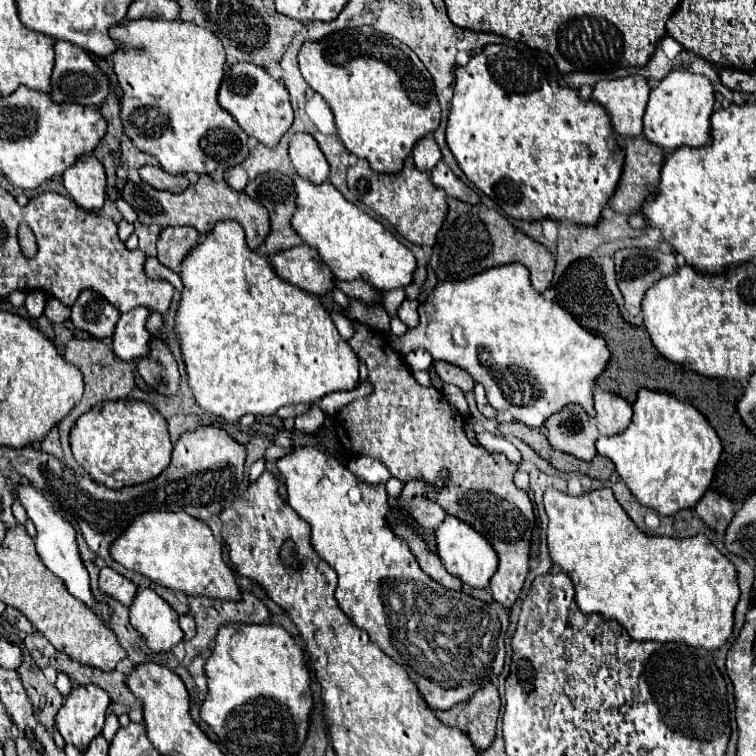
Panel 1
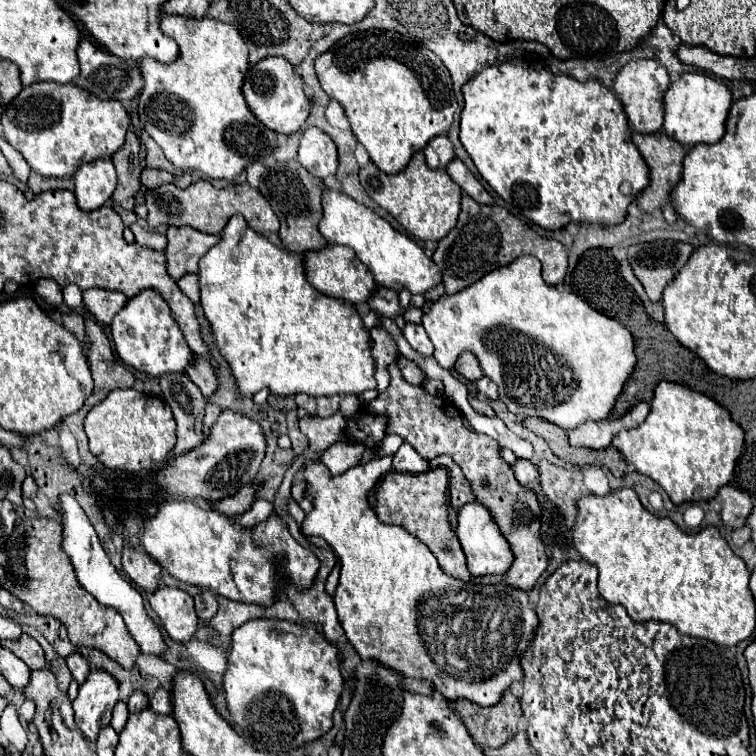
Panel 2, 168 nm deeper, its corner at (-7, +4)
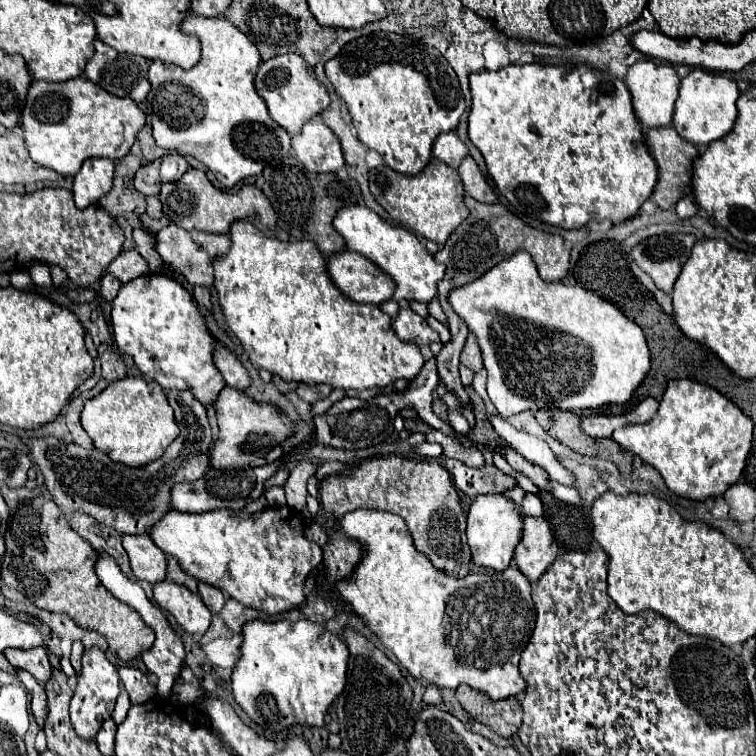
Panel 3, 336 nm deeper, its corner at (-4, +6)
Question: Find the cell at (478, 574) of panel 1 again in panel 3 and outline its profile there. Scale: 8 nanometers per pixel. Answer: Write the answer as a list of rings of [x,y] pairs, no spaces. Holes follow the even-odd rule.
[[[503,494],[477,496],[473,500],[467,512],[467,540],[469,540],[473,562],[477,566],[505,570],[513,558],[515,546],[521,542],[521,534],[523,534],[523,520],[513,500],[509,500]]]

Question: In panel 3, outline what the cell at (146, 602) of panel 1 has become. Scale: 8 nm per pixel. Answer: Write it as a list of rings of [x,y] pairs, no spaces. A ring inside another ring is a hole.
[[[163,580],[153,586],[155,604],[175,616],[181,628],[189,634],[205,634],[211,624],[211,610],[205,606],[199,594],[193,594],[189,588],[175,582]]]

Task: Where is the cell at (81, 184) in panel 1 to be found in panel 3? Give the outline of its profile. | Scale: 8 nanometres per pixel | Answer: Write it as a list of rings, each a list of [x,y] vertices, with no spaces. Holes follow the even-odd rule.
[[[89,158],[73,180],[73,196],[77,208],[87,208],[99,202],[113,186],[113,160]]]

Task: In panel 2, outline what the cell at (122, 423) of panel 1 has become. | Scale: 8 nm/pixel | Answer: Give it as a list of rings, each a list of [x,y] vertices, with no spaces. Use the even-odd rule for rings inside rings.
[[[134,388],[110,392],[84,420],[90,452],[98,462],[108,470],[128,474],[144,474],[158,468],[176,446],[176,427],[172,410],[164,400],[136,392]]]

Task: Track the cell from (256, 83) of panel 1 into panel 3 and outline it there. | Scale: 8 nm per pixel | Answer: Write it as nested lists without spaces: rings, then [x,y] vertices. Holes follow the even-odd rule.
[[[283,54],[263,62],[257,70],[255,86],[257,92],[265,98],[273,120],[285,130],[289,130],[289,134],[299,134],[301,126],[313,116],[321,114],[331,102],[329,92],[313,74],[309,74],[309,64],[299,54]]]

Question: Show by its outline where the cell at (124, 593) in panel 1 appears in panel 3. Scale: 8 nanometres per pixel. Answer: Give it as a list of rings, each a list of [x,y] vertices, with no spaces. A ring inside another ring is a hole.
[[[125,534],[123,548],[129,554],[131,570],[139,580],[147,580],[151,584],[163,582],[167,574],[165,554],[155,546],[149,534]]]

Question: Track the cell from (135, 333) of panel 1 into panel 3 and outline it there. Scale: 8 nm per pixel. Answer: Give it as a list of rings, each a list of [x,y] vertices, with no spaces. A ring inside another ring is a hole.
[[[151,274],[127,282],[113,300],[113,334],[119,352],[133,356],[135,366],[165,390],[189,390],[209,408],[225,380],[213,362],[217,340],[207,330],[205,318],[193,296],[173,278]]]

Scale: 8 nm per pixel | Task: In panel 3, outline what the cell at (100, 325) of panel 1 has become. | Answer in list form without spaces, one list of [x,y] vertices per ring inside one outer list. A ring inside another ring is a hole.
[[[105,274],[101,278],[101,294],[103,294],[103,298],[109,300],[109,302],[115,300],[115,296],[119,294],[119,286],[123,286],[123,284],[119,284],[119,278],[115,278],[111,274]]]

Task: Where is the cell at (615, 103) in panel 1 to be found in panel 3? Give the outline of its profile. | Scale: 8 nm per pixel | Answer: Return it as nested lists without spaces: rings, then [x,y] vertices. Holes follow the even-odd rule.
[[[643,60],[637,62],[629,68],[625,76],[625,84],[631,90],[633,96],[633,108],[643,124],[643,128],[657,128],[657,126],[669,126],[673,120],[673,110],[675,110],[675,100],[679,96],[679,76],[673,66],[669,64],[657,64],[653,60]]]

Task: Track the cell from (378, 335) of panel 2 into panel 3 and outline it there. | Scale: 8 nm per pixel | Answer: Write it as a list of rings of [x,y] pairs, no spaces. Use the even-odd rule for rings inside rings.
[[[401,308],[399,316],[393,320],[393,328],[403,340],[411,340],[417,346],[429,344],[429,342],[439,342],[439,334],[427,324],[423,316],[413,312],[411,308]]]

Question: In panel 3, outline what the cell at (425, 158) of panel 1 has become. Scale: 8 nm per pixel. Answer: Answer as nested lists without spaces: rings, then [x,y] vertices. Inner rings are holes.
[[[447,132],[447,134],[441,134],[435,144],[433,144],[433,156],[443,160],[445,164],[449,164],[451,168],[459,168],[461,160],[467,156],[467,146],[465,142],[459,140],[457,132]]]

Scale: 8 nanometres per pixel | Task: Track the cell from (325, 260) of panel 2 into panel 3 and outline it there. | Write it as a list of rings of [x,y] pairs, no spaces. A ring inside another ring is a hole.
[[[343,250],[329,258],[327,270],[341,292],[361,304],[383,304],[391,300],[395,282],[365,256]]]

